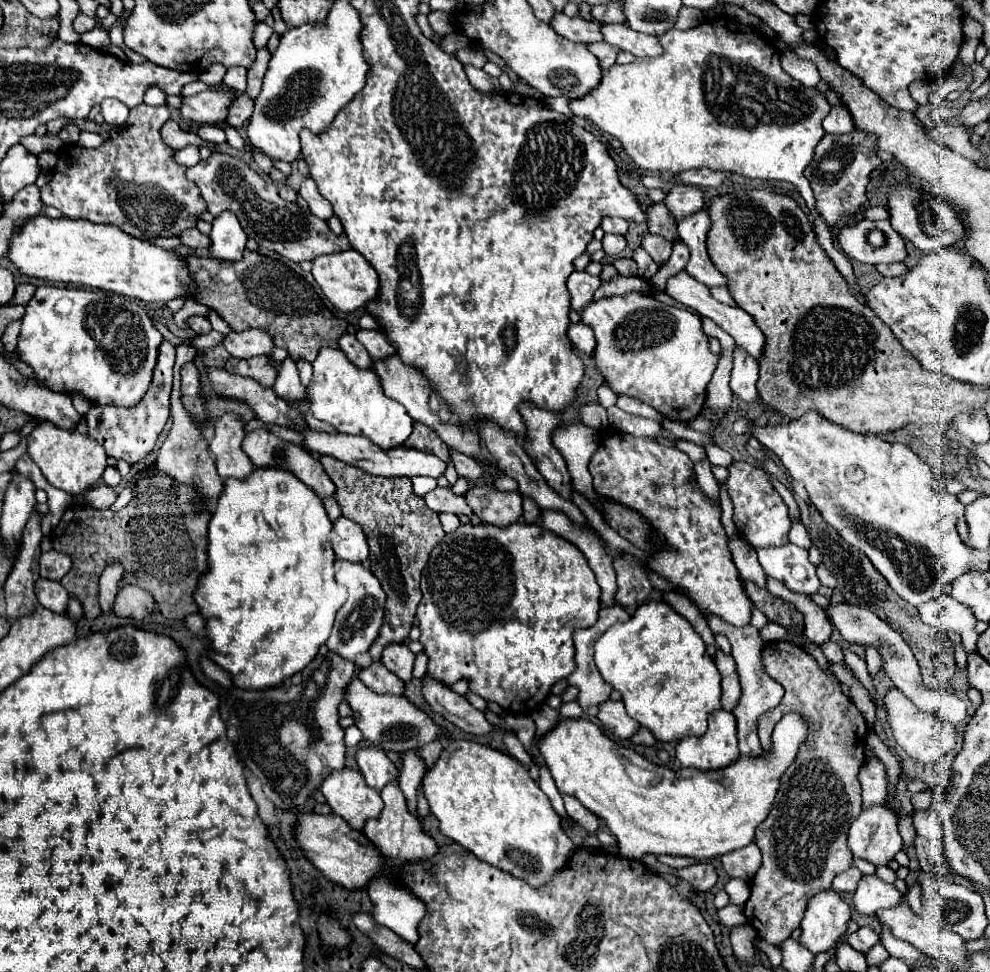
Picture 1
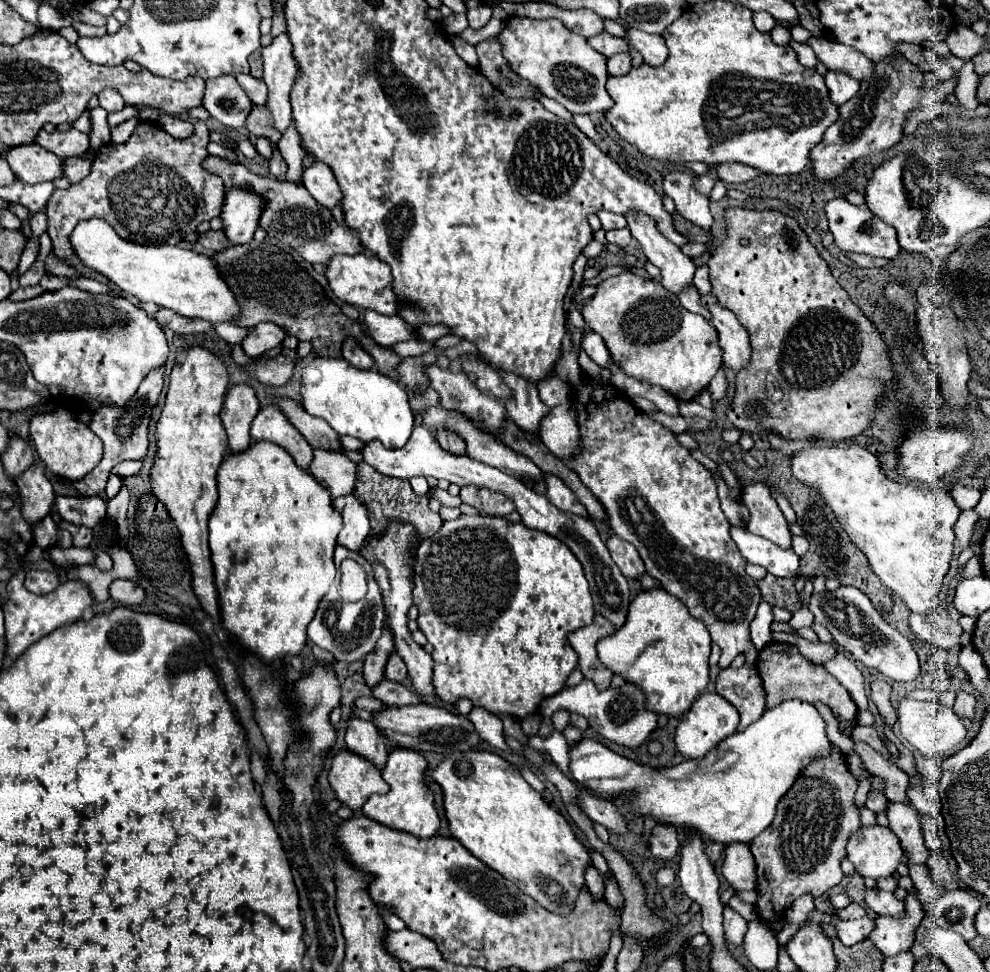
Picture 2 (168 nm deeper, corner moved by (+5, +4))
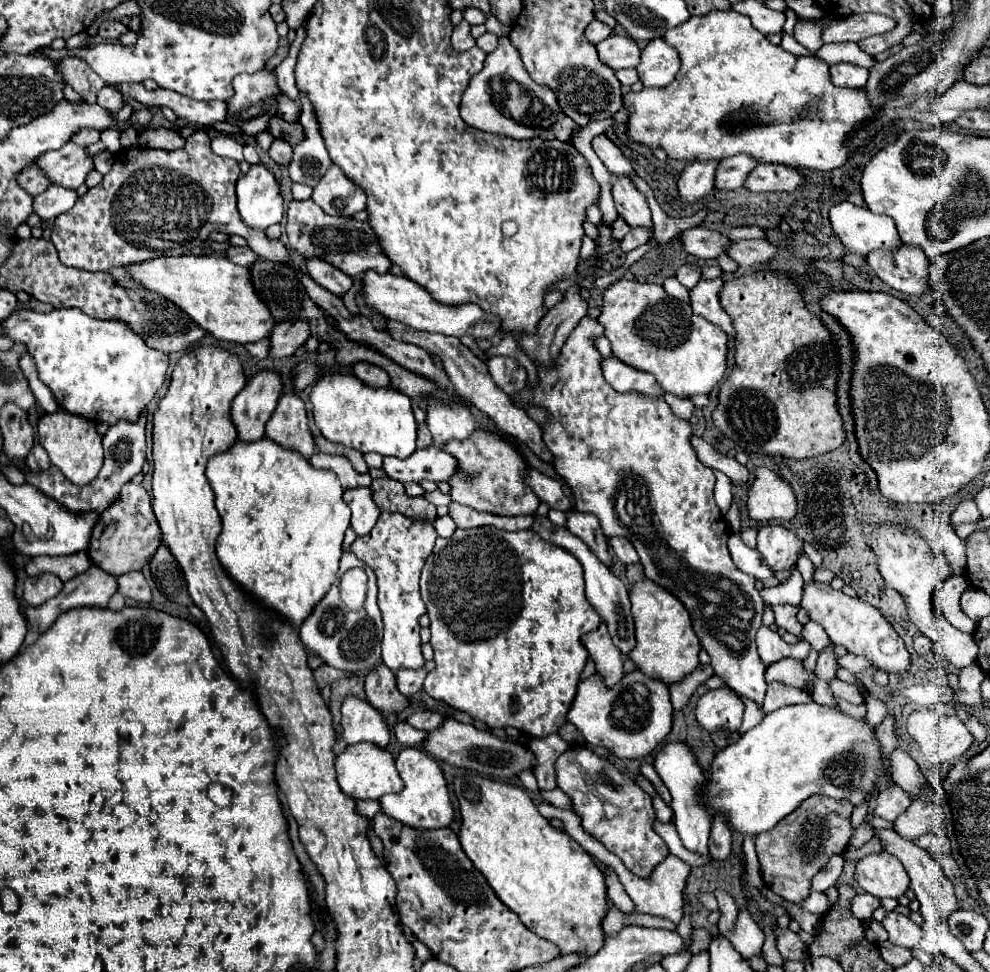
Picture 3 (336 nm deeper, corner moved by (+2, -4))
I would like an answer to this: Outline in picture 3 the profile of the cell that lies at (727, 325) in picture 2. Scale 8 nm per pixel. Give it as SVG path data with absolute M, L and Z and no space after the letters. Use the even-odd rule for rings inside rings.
M723 278L717 280L699 280L695 288L689 290L691 294L691 308L695 314L703 316L705 320L719 326L727 336L735 336L735 330L731 328L731 318L727 312L723 312L719 302L719 292L723 288Z

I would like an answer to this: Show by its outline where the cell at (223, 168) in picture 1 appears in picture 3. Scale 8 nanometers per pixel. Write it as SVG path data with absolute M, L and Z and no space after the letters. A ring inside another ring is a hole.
M293 200L287 210L287 224L285 232L289 238L289 246L295 248L301 256L319 256L327 260L329 264L335 264L345 274L357 278L365 274L367 270L375 270L377 274L387 274L393 266L387 256L381 250L379 238L375 238L373 228L369 222L359 222L355 218L339 218L339 216L327 216L313 200Z

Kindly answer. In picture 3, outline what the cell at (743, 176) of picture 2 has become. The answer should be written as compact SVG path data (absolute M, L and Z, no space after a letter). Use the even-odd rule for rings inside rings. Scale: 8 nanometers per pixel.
M759 164L747 178L745 188L753 192L793 192L805 186L807 178L785 164Z

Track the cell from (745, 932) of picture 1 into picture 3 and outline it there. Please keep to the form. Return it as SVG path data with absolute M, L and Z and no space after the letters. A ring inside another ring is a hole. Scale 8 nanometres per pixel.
M715 890L715 898L719 902L719 910L721 910L721 920L719 920L719 932L725 934L727 930L731 930L735 926L735 918L737 918L737 904L735 900L725 892L725 890Z

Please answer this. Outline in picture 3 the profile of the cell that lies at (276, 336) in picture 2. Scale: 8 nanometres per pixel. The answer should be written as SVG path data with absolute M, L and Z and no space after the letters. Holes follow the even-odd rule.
M293 320L293 322L277 324L271 334L271 356L275 358L293 356L295 350L301 348L309 336L311 332L309 332L307 320Z

